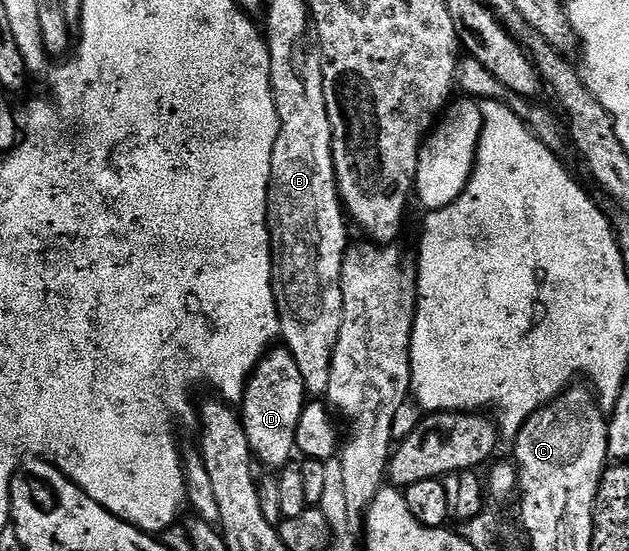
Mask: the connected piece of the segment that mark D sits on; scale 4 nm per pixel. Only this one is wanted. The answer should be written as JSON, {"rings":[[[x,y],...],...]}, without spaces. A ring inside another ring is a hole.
{"rings":[[[285,347],[271,348],[254,368],[253,377],[246,383],[246,396],[240,402],[242,426],[248,435],[250,452],[267,470],[277,471],[291,464],[293,457],[290,456],[295,456],[298,447],[296,431],[300,415],[307,404],[308,394],[296,359],[292,359]]]}

